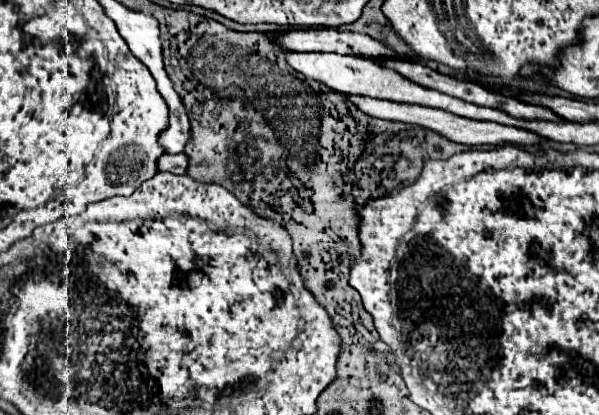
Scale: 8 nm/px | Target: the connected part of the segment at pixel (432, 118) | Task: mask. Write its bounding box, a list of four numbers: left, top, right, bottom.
[347,96,539,146]

